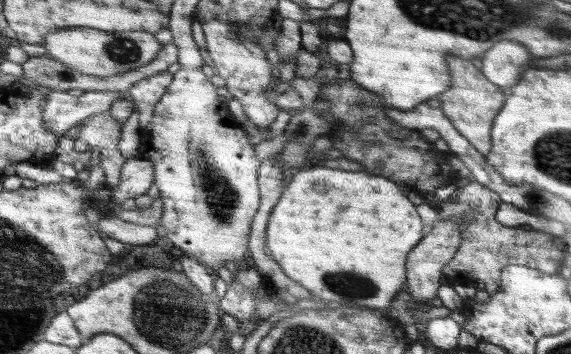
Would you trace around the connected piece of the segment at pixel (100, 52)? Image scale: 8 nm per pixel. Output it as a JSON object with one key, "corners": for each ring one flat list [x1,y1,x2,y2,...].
{"corners":[[74,27,68,29,57,30,45,36,45,42,42,46,46,48,46,56,59,60,62,64,78,70,82,74,94,76,112,76,130,69,136,69,139,66,144,66,152,62,156,58,156,54,160,52,162,45,154,37,153,33,146,31,126,31,126,32,108,32,101,31,95,28]]}

